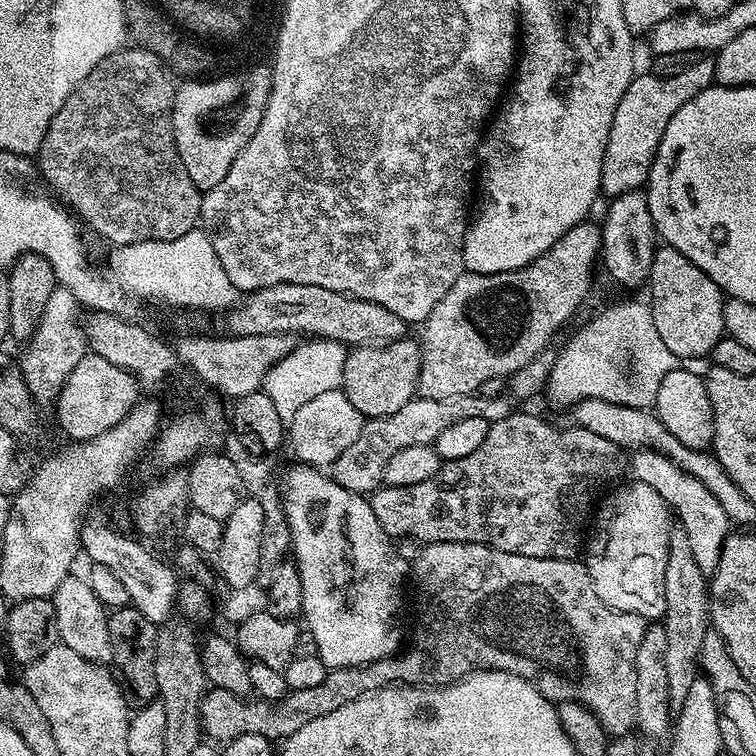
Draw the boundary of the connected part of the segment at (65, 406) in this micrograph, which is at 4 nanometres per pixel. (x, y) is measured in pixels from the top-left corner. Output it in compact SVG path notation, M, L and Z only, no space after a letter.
M89 354L74 366L73 373L60 391L60 397L54 402L56 416L60 419L60 428L69 437L69 441L93 440L106 430L118 426L126 414L141 399L142 389L135 376L106 358Z

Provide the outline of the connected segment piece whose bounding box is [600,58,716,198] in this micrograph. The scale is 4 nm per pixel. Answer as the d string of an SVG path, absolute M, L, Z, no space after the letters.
M701 58L694 66L682 70L682 74L673 76L647 75L633 75L630 86L626 86L626 94L622 94L622 102L618 102L618 110L614 110L614 122L610 122L610 138L606 142L600 175L600 191L608 198L635 192L647 185L648 171L667 123L690 98L694 98L694 94L702 94L702 90L713 87L716 61Z

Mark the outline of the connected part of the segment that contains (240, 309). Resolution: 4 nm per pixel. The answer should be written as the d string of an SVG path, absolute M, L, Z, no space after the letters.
M279 284L269 288L259 288L257 292L249 292L243 297L242 302L227 309L227 331L234 336L265 336L266 334L278 334L290 332L301 334L308 338L321 340L337 340L345 346L359 346L362 344L389 344L395 340L405 339L406 325L398 314L386 310L386 306L378 306L374 302L359 300L353 296L347 296L334 290L326 290L322 286L302 286L301 284Z

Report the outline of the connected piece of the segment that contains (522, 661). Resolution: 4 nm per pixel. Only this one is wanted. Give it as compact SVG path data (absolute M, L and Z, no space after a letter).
M434 542L433 544L424 544L417 551L416 557L410 562L410 584L411 587L412 584L416 587L416 600L420 603L420 616L424 619L416 628L416 637L412 640L412 648L406 649L407 647L405 647L399 654L389 656L386 660L370 662L357 668L331 669L326 674L326 678L322 678L322 682L318 682L318 686L314 686L310 690L289 690L281 700L245 698L238 694L232 694L229 690L209 687L200 700L200 726L203 735L212 742L223 742L230 738L238 738L238 734L262 734L267 740L283 742L298 730L302 730L302 726L306 726L306 722L314 722L314 718L322 718L322 714L330 714L330 710L338 710L338 706L346 706L346 702L354 702L354 698L362 698L362 694L370 694L374 690L393 686L443 686L461 680L462 677L468 676L472 672L509 672L526 682L530 682L550 701L573 700L579 704L584 704L596 715L598 722L609 737L626 736L633 731L636 722L634 682L637 674L638 642L642 642L646 621L644 617L638 614L619 612L610 606L606 606L606 602L602 602L602 598L598 598L598 594L594 590L594 582L590 582L587 563L576 558L570 560L526 558L526 554L506 554L502 550L494 550L490 546L482 546L481 544Z

